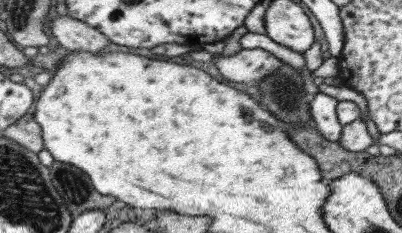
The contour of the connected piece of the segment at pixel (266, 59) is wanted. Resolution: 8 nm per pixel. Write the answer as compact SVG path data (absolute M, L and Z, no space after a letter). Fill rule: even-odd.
M262 48L241 49L230 56L220 56L214 54L215 66L222 78L236 83L248 83L248 81L262 81L278 67L282 67L283 62L274 57Z

